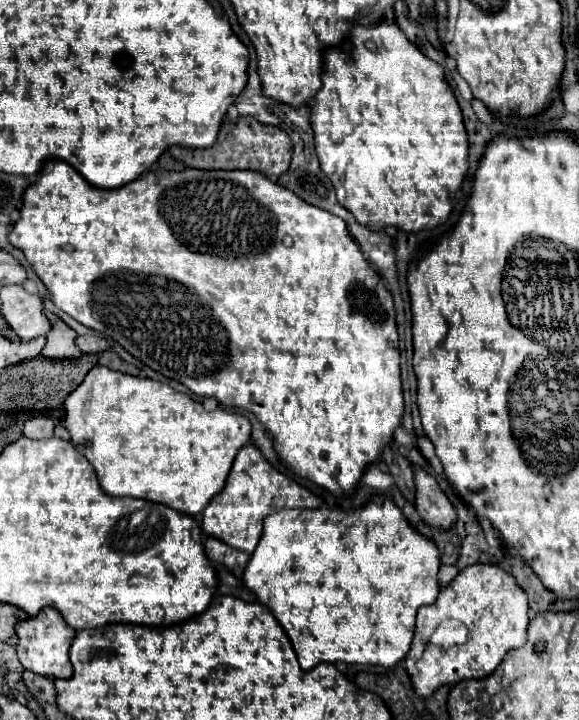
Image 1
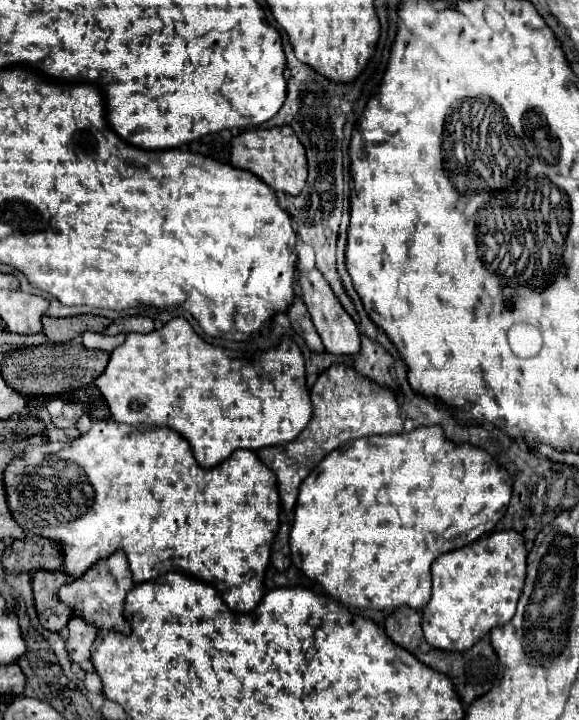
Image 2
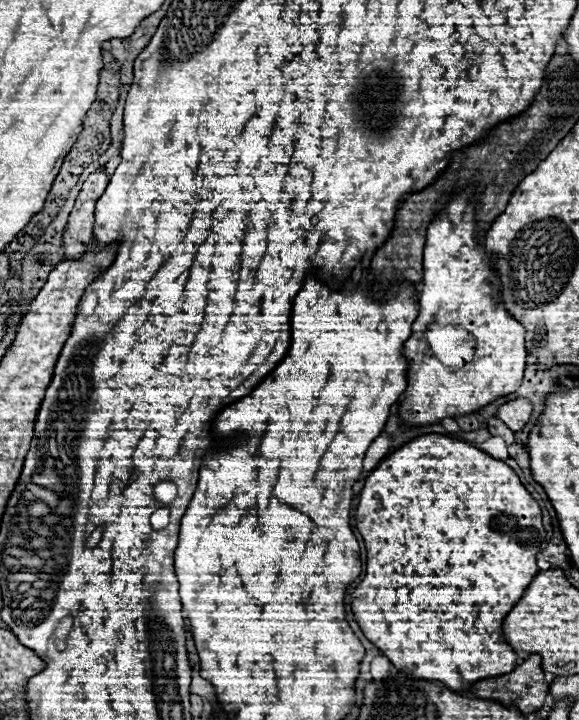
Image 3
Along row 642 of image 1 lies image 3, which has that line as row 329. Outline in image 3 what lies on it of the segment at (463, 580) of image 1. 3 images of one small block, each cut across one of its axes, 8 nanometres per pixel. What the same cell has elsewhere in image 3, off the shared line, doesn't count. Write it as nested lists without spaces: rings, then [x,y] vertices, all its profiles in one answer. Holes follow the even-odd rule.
[[[462,192],[456,198],[448,202],[448,206],[432,220],[428,226],[428,246],[424,246],[424,288],[418,298],[420,302],[420,314],[412,324],[412,336],[404,344],[404,358],[408,360],[408,388],[404,392],[404,400],[400,402],[398,416],[402,420],[402,426],[428,426],[434,422],[442,422],[444,418],[458,418],[472,414],[486,404],[492,404],[500,396],[508,396],[514,390],[518,390],[518,384],[522,384],[524,378],[524,366],[526,366],[526,348],[524,348],[524,334],[522,326],[498,304],[498,276],[490,264],[490,256],[484,252],[484,248],[474,240],[474,202],[470,200],[470,192]],[[434,324],[438,326],[460,326],[468,330],[472,336],[472,342],[476,344],[474,360],[464,364],[462,368],[448,368],[442,366],[442,362],[432,354],[424,332],[430,330]]]

